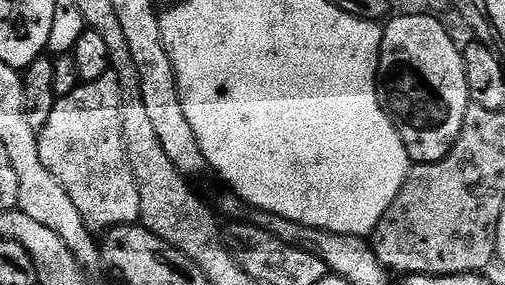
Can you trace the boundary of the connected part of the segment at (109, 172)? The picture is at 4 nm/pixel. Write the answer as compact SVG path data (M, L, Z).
M109 72L105 76L101 76L92 82L82 83L73 92L69 92L69 96L58 99L55 104L55 111L49 116L49 120L45 120L42 130L38 131L39 135L39 151L41 152L41 164L45 164L45 168L49 168L49 172L61 184L61 188L65 188L65 192L69 192L69 200L73 200L73 204L77 204L77 212L81 212L81 216L95 232L106 232L112 230L115 226L129 226L139 222L139 209L141 208L141 196L137 192L137 184L133 180L133 172L127 163L127 153L123 151L123 121L121 120L121 96L119 95L119 82L116 80L114 73Z

